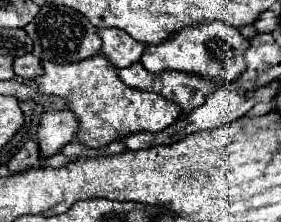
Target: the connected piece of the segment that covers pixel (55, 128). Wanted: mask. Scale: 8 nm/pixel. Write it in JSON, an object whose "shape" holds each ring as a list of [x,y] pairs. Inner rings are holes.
{"shape":[[[69,110],[41,114],[37,126],[37,144],[43,158],[57,154],[65,144],[75,140],[75,116]]]}

